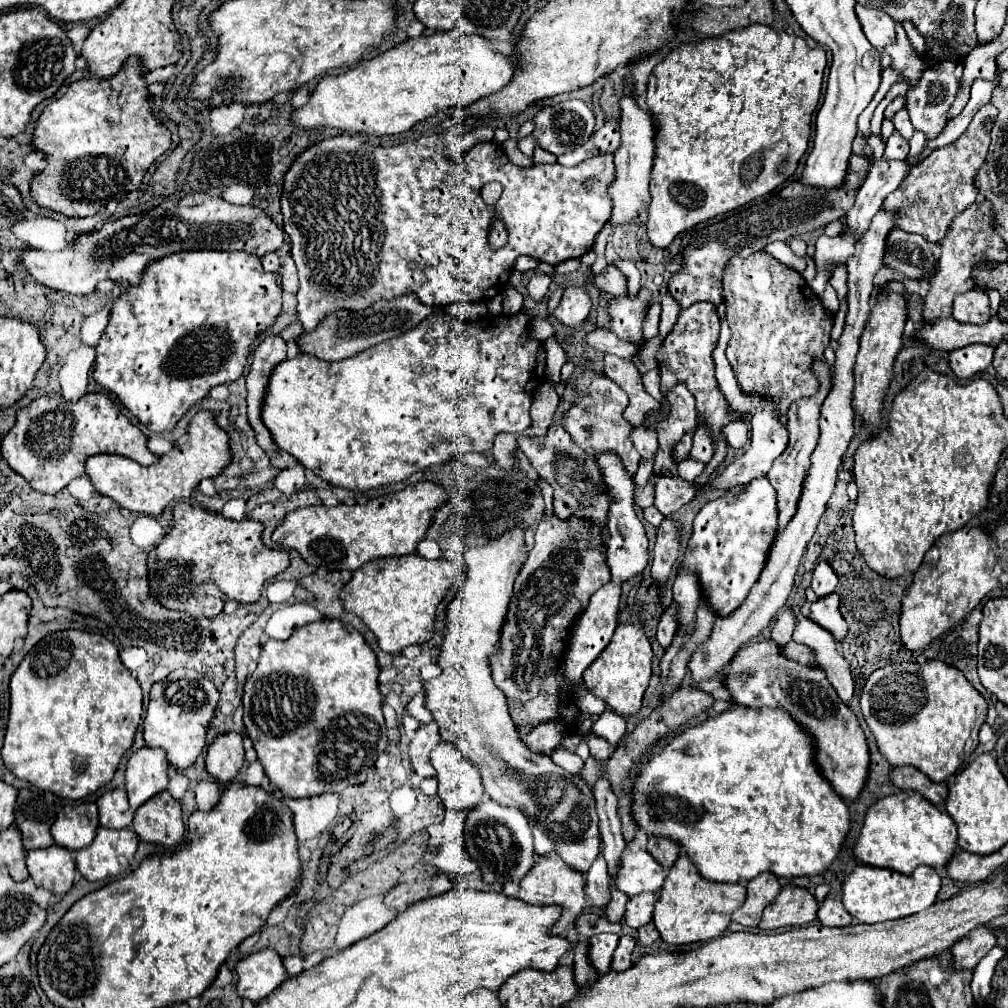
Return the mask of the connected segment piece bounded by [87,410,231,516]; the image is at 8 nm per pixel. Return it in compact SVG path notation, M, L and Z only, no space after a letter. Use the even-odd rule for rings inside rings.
M201 410L189 424L189 440L187 444L175 446L171 452L163 454L159 462L151 466L141 466L127 456L119 454L97 454L87 460L87 476L91 478L97 492L109 496L117 502L119 508L137 514L161 516L161 512L177 500L185 500L193 494L195 486L203 478L219 476L227 464L231 462L229 452L229 434L219 428L215 422L215 414L209 410Z

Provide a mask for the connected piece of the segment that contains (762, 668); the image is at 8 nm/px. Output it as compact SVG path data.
M767 638L767 640L753 642L753 644L739 648L739 652L735 652L731 662L727 666L723 666L723 670L725 670L723 684L729 690L733 704L747 706L747 708L763 708L763 706L777 708L779 706L785 712L789 712L793 716L793 720L799 722L799 726L805 728L805 732L809 732L809 736L813 736L813 744L817 748L815 758L817 758L819 770L823 772L823 778L835 788L835 792L843 800L855 800L859 796L861 788L865 786L867 770L869 770L867 740L865 740L865 734L857 722L857 716L841 702L841 698L837 696L837 692L833 690L825 672L819 666L805 666L795 660L787 660L781 654L779 646L771 638Z

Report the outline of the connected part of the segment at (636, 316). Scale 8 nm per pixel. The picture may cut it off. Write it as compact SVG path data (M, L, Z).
M641 290L637 298L617 296L609 300L609 316L611 316L611 332L621 340L629 340L633 344L643 344L641 326L649 308L651 292Z

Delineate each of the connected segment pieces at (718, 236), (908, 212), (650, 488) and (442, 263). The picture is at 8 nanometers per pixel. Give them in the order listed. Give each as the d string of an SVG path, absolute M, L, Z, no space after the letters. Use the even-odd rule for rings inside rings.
M851 156L847 166L847 184L843 188L811 188L801 182L791 182L779 192L767 196L765 200L753 202L749 206L743 206L741 210L733 212L725 220L713 222L709 226L695 226L685 232L681 240L681 256L683 256L683 268L681 272L673 274L667 282L669 294L679 302L681 308L689 308L695 302L707 300L715 306L723 302L723 288L721 288L721 276L725 270L727 260L733 256L749 256L753 252L759 252L765 248L767 242L775 240L791 240L797 234L813 232L817 228L827 226L833 220L839 220L849 212L849 208L855 204L857 188L863 184L873 160L865 160L863 156Z
M991 103L982 106L957 142L933 152L927 160L909 172L909 176L891 196L887 196L883 208L899 214L897 228L921 234L927 242L939 242L949 228L949 222L977 200L979 190L975 186L975 176L985 162L991 141L983 122L987 120L987 112L995 111L997 109Z
M649 480L643 488L635 486L633 496L635 496L635 504L637 504L637 506L649 508L649 506L653 506L653 502L655 502L655 486L651 484L651 480Z
M341 134L341 136L321 140L321 142L313 144L313 148L307 148L305 152L301 152L295 158L291 168L287 170L287 176L283 182L283 194L281 194L283 230L291 238L291 256L297 264L299 282L301 282L299 292L297 292L297 298L299 298L297 314L299 314L299 320L303 324L303 330L305 332L315 330L317 324L323 322L331 312L371 308L371 304L375 304L379 300L391 300L391 298L397 298L397 296L409 294L409 292L419 296L419 302L427 304L427 306L449 306L455 302L487 302L505 290L509 276L513 272L513 264L515 264L517 256L521 256L521 254L527 254L539 262L549 262L553 266L567 260L567 258L579 258L591 250L595 236L605 226L605 222L611 218L611 198L609 198L607 188L611 186L613 180L615 180L613 154L593 156L593 158L589 158L589 160L581 162L579 166L573 166L573 168L567 168L561 164L537 164L537 166L529 166L529 168L519 168L513 162L509 162L503 148L499 144L493 144L493 142L479 142L465 154L465 158L461 158L461 162L453 162L445 154L443 144L441 144L441 136L437 136L437 134L423 136L423 142L417 140L417 142L391 146L391 148L367 144L367 142L363 142L351 134ZM491 180L497 180L503 186L503 194L495 206L487 206L479 194L483 184L487 184ZM495 218L503 220L509 226L509 244L505 244L503 248L493 252L493 248L489 246L489 230L491 230L491 224Z

